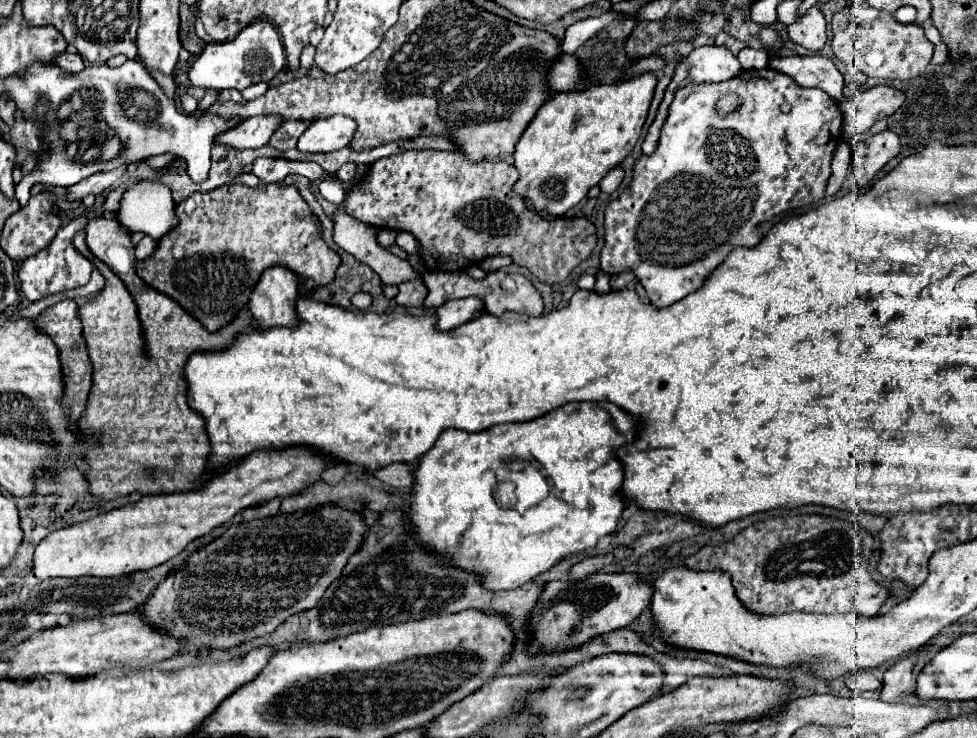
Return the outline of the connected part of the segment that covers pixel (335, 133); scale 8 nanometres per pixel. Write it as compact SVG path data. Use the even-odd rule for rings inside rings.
M334 115L314 121L308 131L298 139L298 149L304 153L330 153L346 147L356 131L356 123L350 117Z

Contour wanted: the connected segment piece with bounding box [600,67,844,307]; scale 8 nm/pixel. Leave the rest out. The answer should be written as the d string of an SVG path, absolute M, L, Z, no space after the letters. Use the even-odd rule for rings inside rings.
M752 69L752 71L742 71L740 75L724 81L724 83L692 83L686 85L682 89L676 91L674 101L670 105L670 113L668 119L662 127L660 133L660 141L654 149L652 155L642 155L636 165L634 165L634 173L632 173L632 181L630 185L620 193L618 199L608 203L608 209L604 213L604 247L600 251L600 269L608 275L632 269L634 275L640 279L640 283L644 285L648 299L654 307L668 307L680 299L684 299L686 295L694 293L702 281L726 259L726 255L734 249L734 247L756 247L762 239L762 233L758 229L760 223L770 221L772 217L788 211L790 207L804 207L804 205L812 205L816 201L820 201L824 197L826 191L826 183L830 177L830 161L834 155L834 149L840 145L840 129L842 129L842 111L840 105L826 95L820 89L806 89L796 85L792 79L788 79L788 75L772 71L772 69ZM724 93L738 93L742 97L742 105L738 107L738 111L730 117L720 117L716 113L714 103L724 95Z

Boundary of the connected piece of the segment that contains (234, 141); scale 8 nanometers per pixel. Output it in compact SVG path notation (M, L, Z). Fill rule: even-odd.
M260 115L246 119L240 127L226 131L224 135L216 137L216 143L224 143L234 149L258 149L268 145L274 131L280 129L284 117L280 115Z

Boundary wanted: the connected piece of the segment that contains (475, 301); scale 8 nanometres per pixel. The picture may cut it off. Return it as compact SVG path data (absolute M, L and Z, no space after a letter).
M466 297L466 299L456 299L450 303L444 303L442 307L436 309L438 329L440 331L454 329L454 327L474 319L480 311L484 311L484 299L480 299L480 297Z

